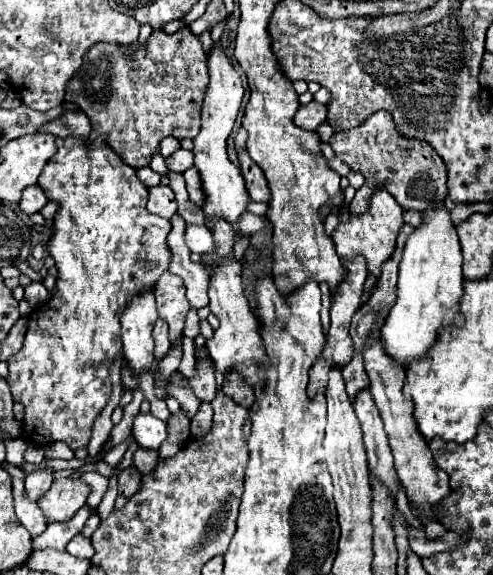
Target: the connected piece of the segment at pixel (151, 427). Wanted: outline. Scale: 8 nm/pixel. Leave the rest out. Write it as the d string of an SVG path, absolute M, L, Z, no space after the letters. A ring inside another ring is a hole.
M143 412L135 416L131 434L135 436L137 444L141 444L143 448L151 448L151 450L157 450L161 442L167 438L165 422L155 418L153 414L143 414Z

